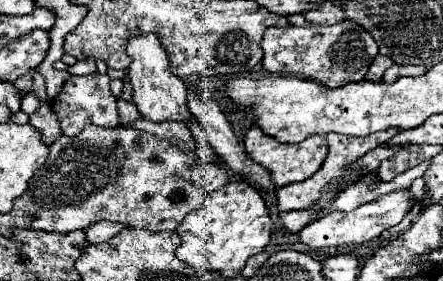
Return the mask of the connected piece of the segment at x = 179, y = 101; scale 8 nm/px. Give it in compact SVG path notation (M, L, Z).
M140 34L130 36L128 40L128 56L132 58L128 66L130 82L134 88L134 104L138 106L140 114L152 122L164 122L164 120L190 120L194 118L186 108L186 84L172 74L168 54L164 52L164 44L160 44L160 38L156 34Z

